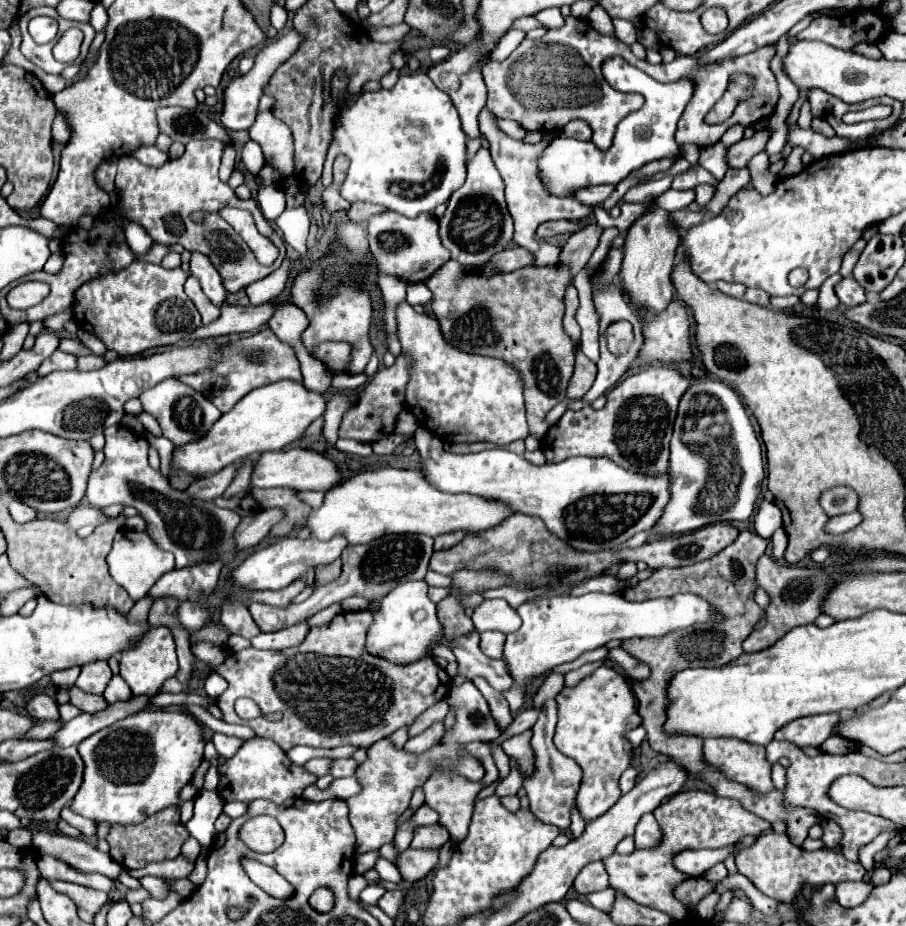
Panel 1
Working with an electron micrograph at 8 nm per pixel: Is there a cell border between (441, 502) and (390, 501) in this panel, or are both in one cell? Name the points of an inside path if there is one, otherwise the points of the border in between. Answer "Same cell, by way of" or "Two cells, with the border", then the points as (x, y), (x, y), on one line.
Same cell, by way of (415, 496)

